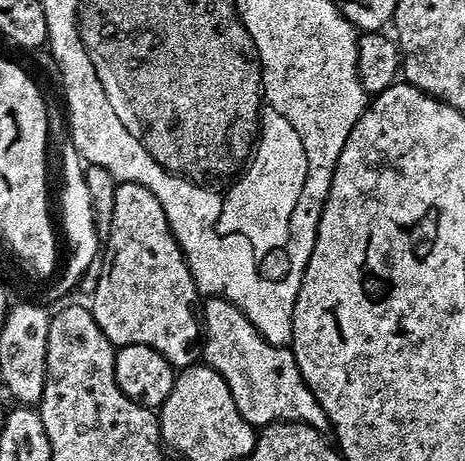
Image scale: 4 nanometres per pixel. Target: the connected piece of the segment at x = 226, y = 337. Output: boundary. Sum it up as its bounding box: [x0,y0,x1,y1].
[201,298,329,430]

